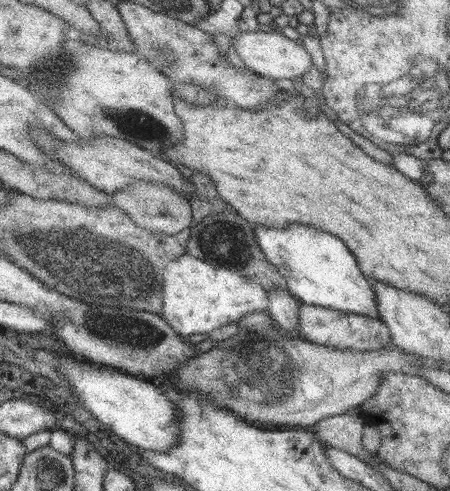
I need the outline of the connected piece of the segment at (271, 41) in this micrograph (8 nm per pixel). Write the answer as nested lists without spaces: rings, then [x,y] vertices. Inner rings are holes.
[[[242,31],[235,37],[233,46],[247,69],[272,80],[302,78],[313,65],[311,54],[307,52],[305,46],[299,45],[299,40],[285,37],[282,32]]]

